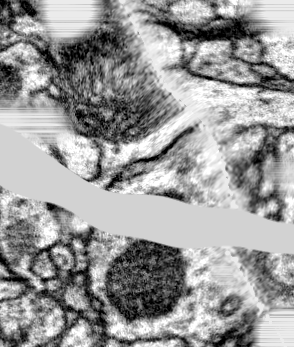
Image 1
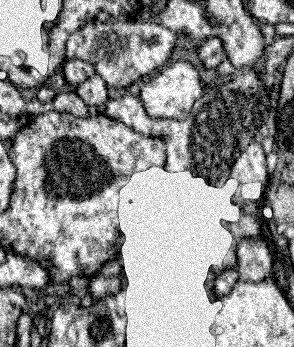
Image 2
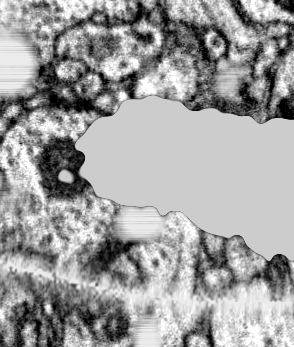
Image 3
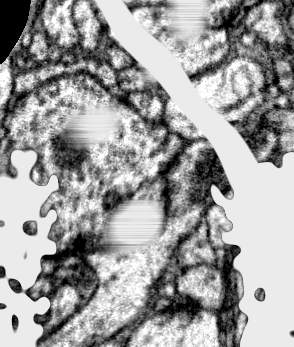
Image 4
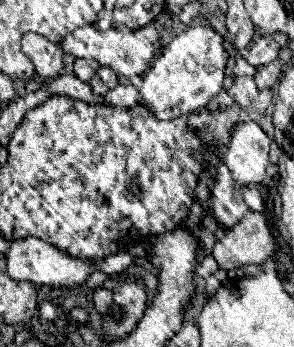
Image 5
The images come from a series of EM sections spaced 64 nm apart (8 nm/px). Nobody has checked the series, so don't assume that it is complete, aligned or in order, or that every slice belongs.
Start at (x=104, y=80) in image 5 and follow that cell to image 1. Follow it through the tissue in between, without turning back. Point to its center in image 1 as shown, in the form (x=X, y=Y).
(x=62, y=254)

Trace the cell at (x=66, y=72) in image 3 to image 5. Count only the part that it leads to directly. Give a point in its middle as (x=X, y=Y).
(x=85, y=69)

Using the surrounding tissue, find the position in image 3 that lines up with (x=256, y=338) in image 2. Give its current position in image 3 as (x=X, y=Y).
(x=267, y=339)

